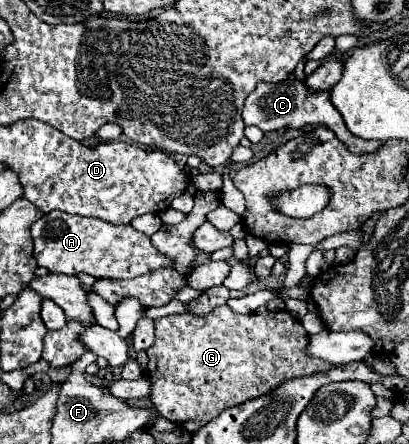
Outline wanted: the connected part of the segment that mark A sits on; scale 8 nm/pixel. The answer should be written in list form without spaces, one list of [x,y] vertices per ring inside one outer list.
[[[66,212],[44,214],[30,228],[34,240],[34,258],[38,266],[52,274],[76,276],[80,272],[94,278],[136,278],[158,268],[176,268],[174,260],[160,254],[150,238],[132,226],[116,226],[96,218],[84,218]]]

